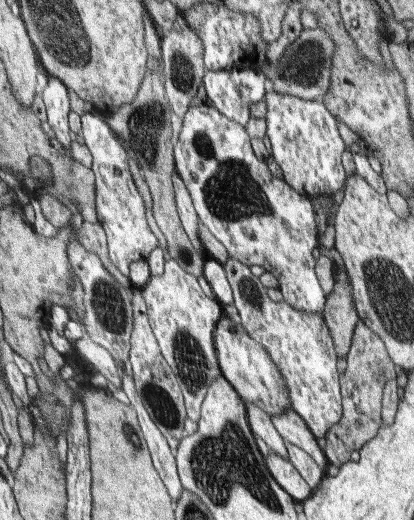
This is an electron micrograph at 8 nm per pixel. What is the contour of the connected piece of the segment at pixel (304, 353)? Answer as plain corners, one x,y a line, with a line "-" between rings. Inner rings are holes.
229,256
223,266
234,292
233,304
240,315
241,324
268,349
291,393
293,410
305,420
317,439
326,438
328,431
343,418
344,408
340,374
336,369
338,353
324,314
309,316
293,310
283,300
273,302
267,296
267,288
260,283
260,278
252,274
248,265
235,258

